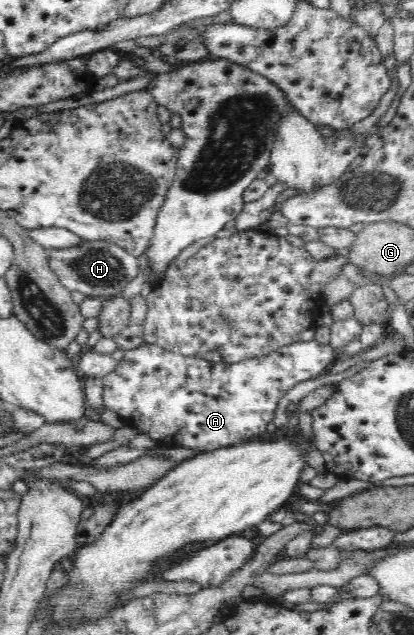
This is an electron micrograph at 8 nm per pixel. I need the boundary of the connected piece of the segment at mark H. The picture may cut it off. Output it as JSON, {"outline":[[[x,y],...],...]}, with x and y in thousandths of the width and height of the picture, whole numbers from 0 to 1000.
{"outline":[[[203,378],[171,392],[114,391],[118,422],[143,435],[143,444],[167,457],[193,458],[215,469],[292,468],[292,458],[336,430],[333,405],[256,378]]]}

